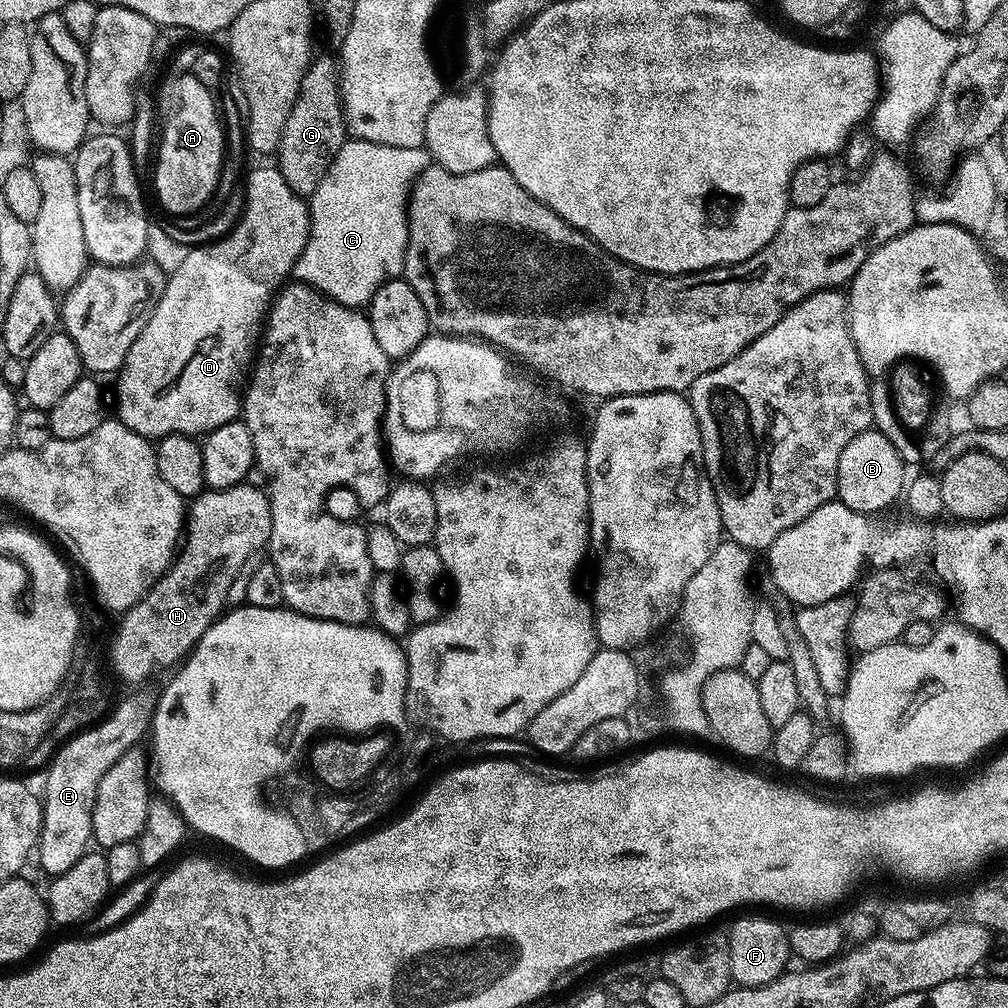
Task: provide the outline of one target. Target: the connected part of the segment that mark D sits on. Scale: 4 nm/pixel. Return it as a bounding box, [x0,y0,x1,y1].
[115,167,312,442]

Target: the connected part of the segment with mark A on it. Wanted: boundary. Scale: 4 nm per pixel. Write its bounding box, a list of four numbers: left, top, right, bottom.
[154,74,226,217]

